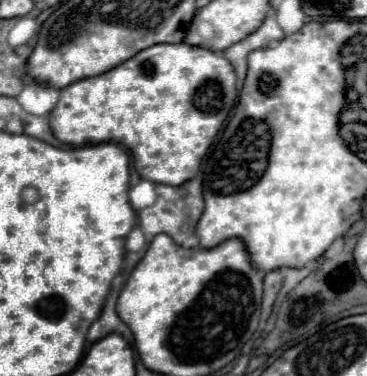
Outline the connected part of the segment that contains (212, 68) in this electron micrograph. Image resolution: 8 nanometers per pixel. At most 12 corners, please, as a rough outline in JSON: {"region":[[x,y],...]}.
{"region":[[152,45],[60,89],[68,145],[182,185],[236,103],[226,57]]}

